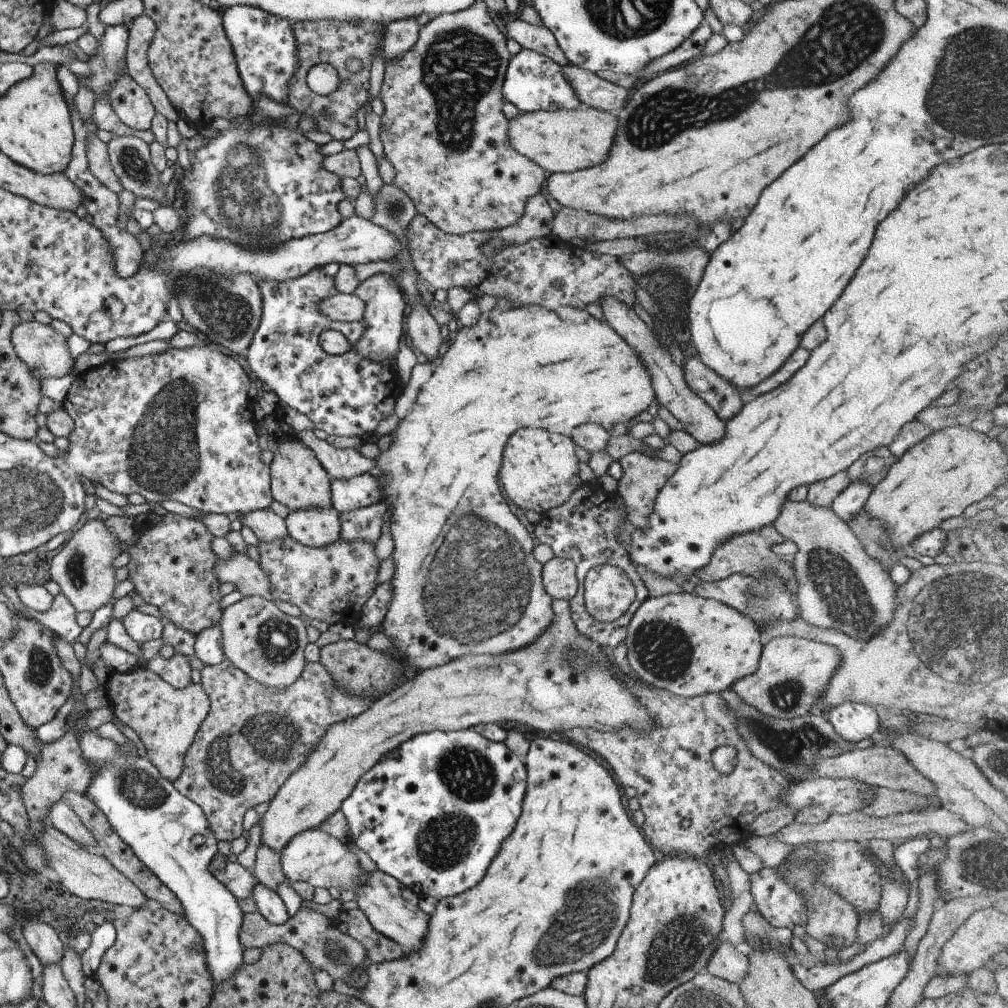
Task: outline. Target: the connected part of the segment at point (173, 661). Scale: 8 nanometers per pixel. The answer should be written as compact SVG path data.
M175 653L172 658L164 658L164 656L157 655L148 660L146 664L150 670L178 690L186 688L191 682L192 667L188 656Z

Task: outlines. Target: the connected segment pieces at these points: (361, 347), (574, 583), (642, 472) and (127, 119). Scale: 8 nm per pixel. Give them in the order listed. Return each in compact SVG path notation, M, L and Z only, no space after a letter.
M378 273L362 281L362 284L353 292L364 301L366 310L361 322L364 324L364 334L356 342L354 350L364 356L366 360L384 364L393 362L398 354L400 336L402 336L402 321L404 321L404 308L406 302L402 290L396 284L396 278L390 274Z
M553 557L541 572L543 586L553 599L569 601L578 592L578 576L575 562Z
M629 453L619 460L624 474L618 481L617 495L622 499L626 507L627 526L633 530L646 530L650 528L650 514L654 510L656 496L660 494L660 489L664 488L664 484L678 470L678 464L667 462L657 458L651 458L643 453Z
M124 70L114 80L109 100L114 112L126 126L134 130L150 130L155 114L152 100L144 88Z

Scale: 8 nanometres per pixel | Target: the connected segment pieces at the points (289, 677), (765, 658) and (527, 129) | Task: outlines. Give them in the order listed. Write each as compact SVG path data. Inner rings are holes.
M262 596L244 597L223 611L219 626L226 658L256 682L283 689L294 684L307 662L304 658L308 636L299 617L284 614L274 602Z
M795 636L773 638L763 646L754 674L736 680L731 689L758 712L770 718L790 720L812 712L814 702L827 690L838 666L840 652L834 646Z
M580 103L578 108L555 111L536 111L520 113L508 121L508 138L516 152L536 162L540 168L553 173L571 173L602 164L608 158L608 152L614 144L614 136L618 134L617 113L588 107Z

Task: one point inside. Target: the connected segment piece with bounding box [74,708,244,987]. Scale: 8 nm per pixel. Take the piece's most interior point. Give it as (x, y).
(169, 833)

